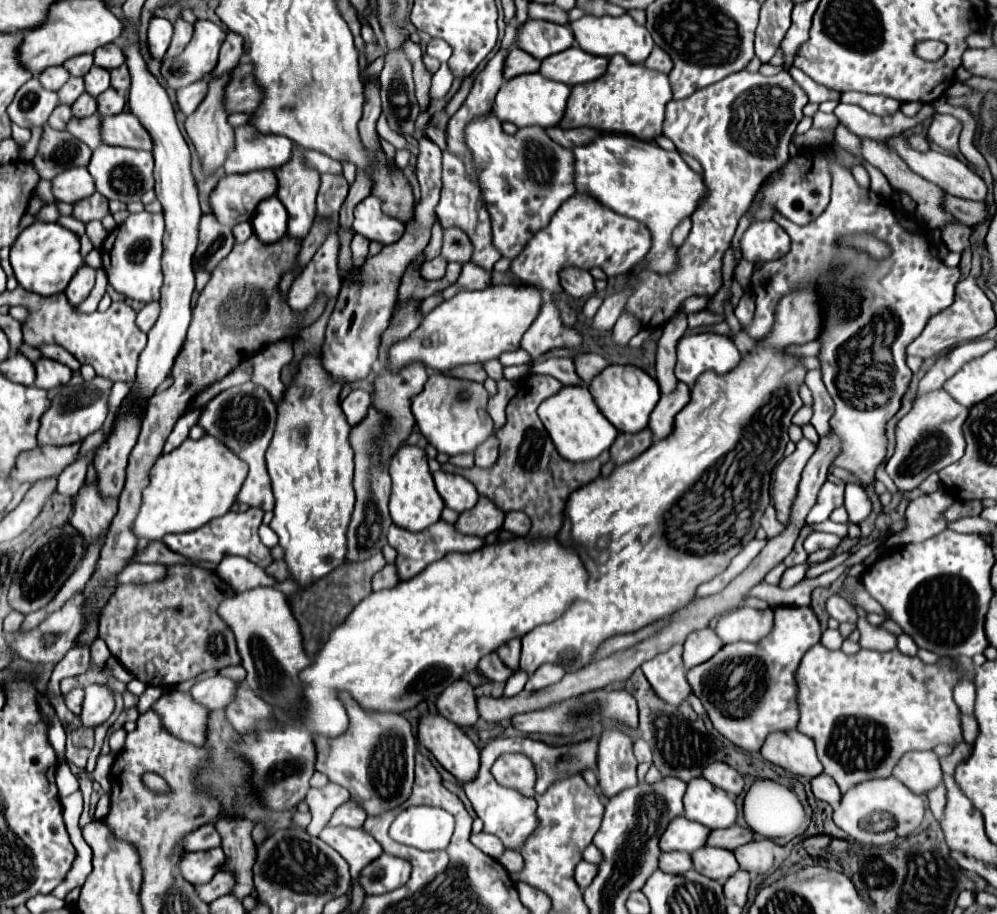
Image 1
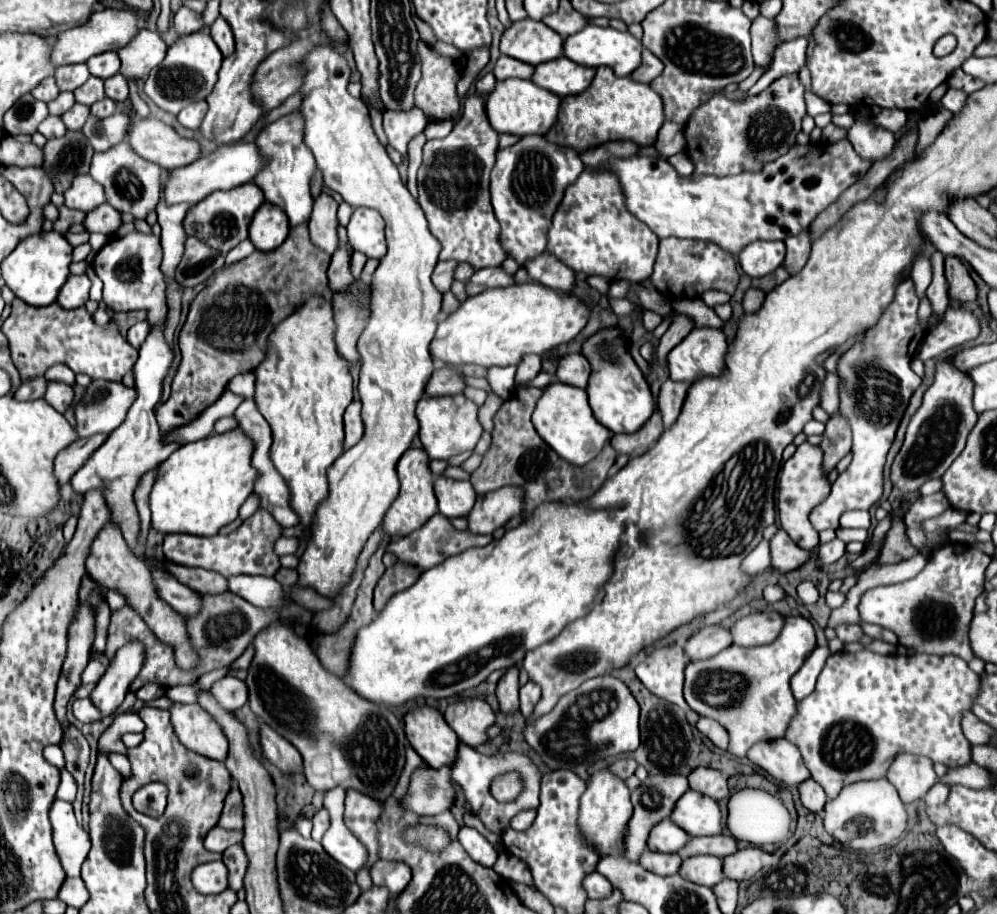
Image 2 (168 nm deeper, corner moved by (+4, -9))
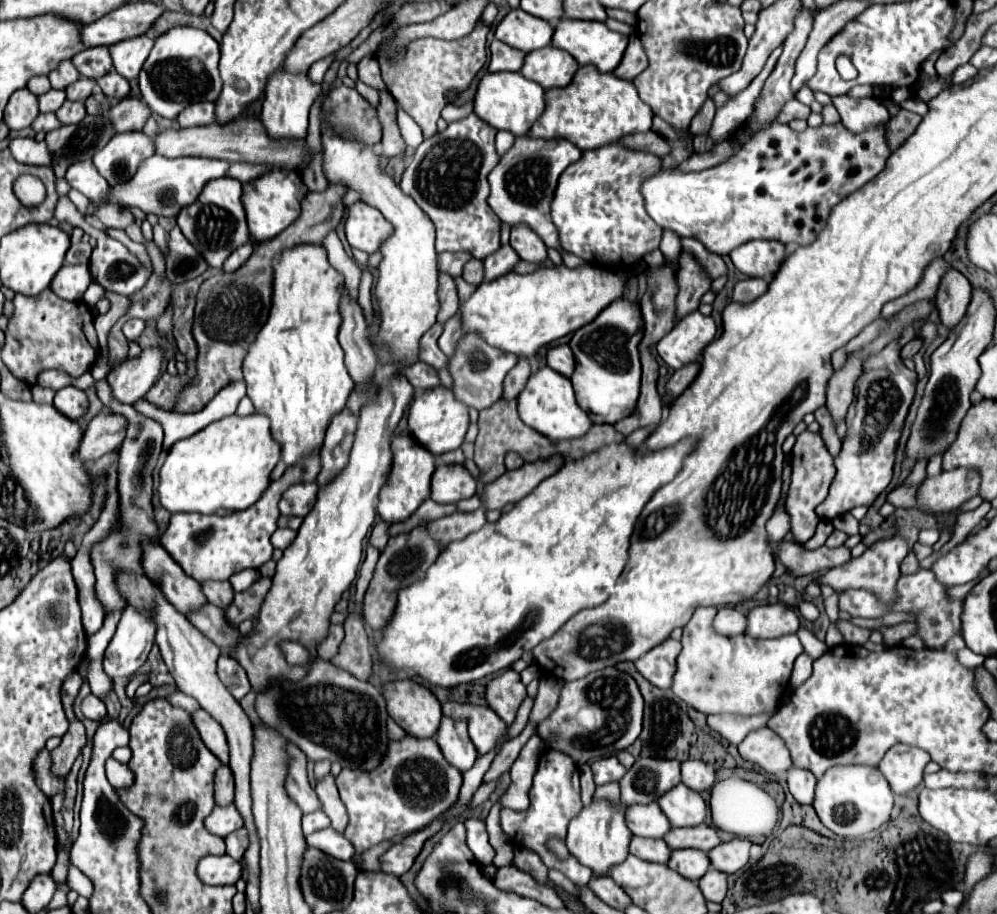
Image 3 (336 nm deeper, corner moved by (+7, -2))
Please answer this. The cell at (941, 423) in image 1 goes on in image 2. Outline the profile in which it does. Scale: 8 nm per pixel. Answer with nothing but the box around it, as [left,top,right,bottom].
[890,360,978,496]

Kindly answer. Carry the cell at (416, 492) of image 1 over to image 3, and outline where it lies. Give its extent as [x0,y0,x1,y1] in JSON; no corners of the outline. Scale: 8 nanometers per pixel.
[377,435,435,523]

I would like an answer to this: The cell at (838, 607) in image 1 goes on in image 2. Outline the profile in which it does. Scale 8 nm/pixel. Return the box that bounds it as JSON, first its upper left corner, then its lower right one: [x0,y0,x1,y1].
[836,624,862,642]

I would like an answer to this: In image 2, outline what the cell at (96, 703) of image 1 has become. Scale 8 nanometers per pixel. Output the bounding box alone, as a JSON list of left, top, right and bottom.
[90,642,142,718]

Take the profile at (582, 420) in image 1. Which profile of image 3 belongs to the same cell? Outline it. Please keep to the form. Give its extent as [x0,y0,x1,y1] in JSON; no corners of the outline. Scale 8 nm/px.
[517,367,591,441]

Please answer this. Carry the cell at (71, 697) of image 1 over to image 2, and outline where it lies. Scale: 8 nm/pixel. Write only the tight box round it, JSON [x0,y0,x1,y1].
[72,698,100,722]

